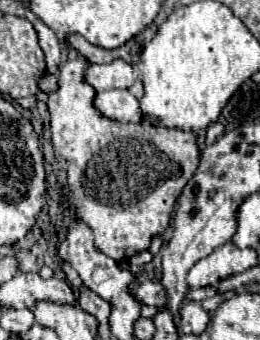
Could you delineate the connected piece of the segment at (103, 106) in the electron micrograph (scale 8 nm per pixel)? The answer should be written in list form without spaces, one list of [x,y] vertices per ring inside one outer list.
[[[106,91],[100,93],[94,101],[96,109],[106,115],[108,119],[114,121],[124,121],[124,123],[140,123],[140,103],[130,91]]]

